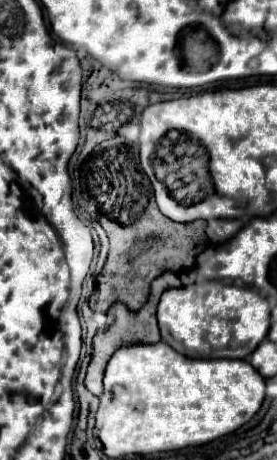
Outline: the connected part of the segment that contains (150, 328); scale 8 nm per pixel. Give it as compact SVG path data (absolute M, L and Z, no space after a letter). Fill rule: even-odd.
M166 271L166 273L162 273L160 277L156 277L156 279L152 281L150 297L148 297L148 301L142 305L142 309L130 311L128 307L124 307L124 305L120 305L120 303L112 305L112 307L110 307L110 321L108 321L108 325L94 335L92 353L98 355L98 357L106 357L106 353L108 353L108 357L112 357L112 353L114 353L118 347L126 345L126 343L156 343L156 341L160 341L158 323L156 323L156 305L158 305L160 295L162 295L164 289L168 289L168 287L180 287L180 285L182 285L182 283L180 283L178 275L172 273L172 271ZM124 337L126 337L126 343L124 343Z

